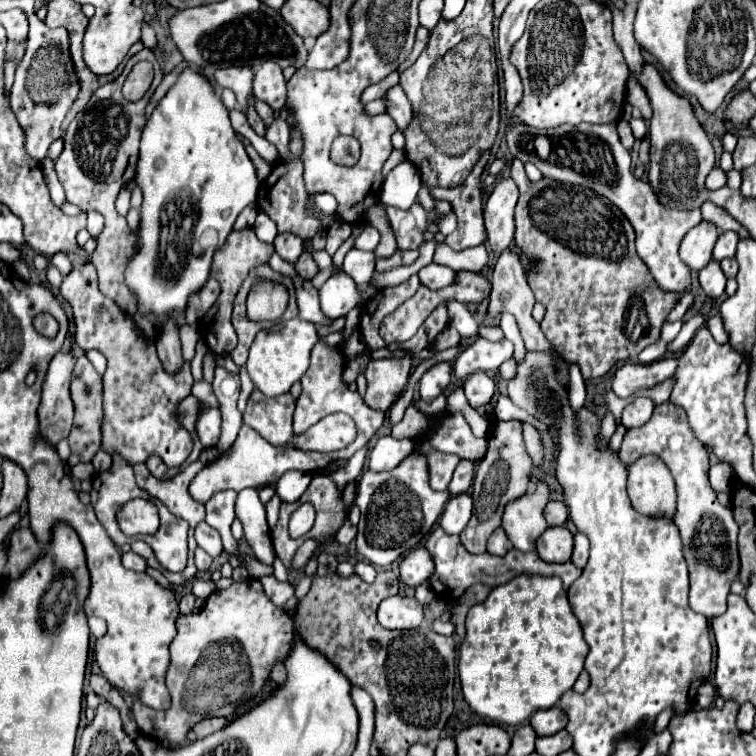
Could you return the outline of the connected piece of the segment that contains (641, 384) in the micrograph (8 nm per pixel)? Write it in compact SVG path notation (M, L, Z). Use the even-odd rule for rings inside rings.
M670 356L660 358L652 364L628 362L616 370L614 380L612 380L612 390L620 398L628 398L638 390L652 388L652 386L664 382L666 378L674 376L674 368L676 368L676 358L670 358Z

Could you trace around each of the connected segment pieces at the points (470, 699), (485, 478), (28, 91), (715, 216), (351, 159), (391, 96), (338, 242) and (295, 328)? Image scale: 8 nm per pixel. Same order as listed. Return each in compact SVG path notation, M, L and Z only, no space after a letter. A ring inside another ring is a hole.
M518 576L508 584L494 588L488 598L470 608L466 616L466 638L458 650L458 676L462 694L472 712L494 722L520 726L530 720L536 710L552 708L560 696L570 690L584 670L588 648L574 612L570 612L568 596L558 578Z
M496 422L492 436L488 440L488 452L482 458L482 462L476 468L474 486L472 486L472 500L474 500L474 514L460 534L460 540L464 548L472 554L486 552L486 540L488 536L502 526L502 514L504 506L528 492L528 482L532 478L532 460L526 452L524 440L522 440L522 428L520 422Z
M30 24L28 48L22 64L16 68L16 80L10 96L12 112L24 130L26 152L40 162L46 156L50 144L60 138L62 122L78 96L78 78L74 76L74 66L68 50L68 32L64 28L50 30L46 24L42 24L42 28L32 32Z
M704 204L702 214L704 214L704 220L710 220L724 230L734 230L734 232L738 232L738 236L748 236L746 228L742 228L742 224L738 224L732 216L728 216L726 210L718 208L716 204Z
M338 136L332 142L332 162L336 164L356 164L360 158L360 144L350 136Z
M400 84L392 86L386 94L384 94L384 104L386 104L386 112L392 116L392 120L398 124L398 128L406 128L406 124L410 124L412 120L412 108L410 102L402 90Z
M336 220L332 224L332 228L328 230L328 242L326 242L326 252L330 256L334 256L334 252L342 246L342 242L346 242L352 236L352 226L350 224L342 224L342 220Z
M292 318L278 330L260 330L250 346L250 356L246 362L248 376L264 396L268 398L280 396L288 392L290 386L304 376L310 364L310 350L316 342L318 342L316 326L302 318Z

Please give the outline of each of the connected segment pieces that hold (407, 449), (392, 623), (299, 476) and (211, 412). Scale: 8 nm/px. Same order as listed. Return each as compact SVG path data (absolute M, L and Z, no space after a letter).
M392 436L378 438L378 442L370 450L370 470L392 470L396 468L406 456L414 452L416 444L410 438L396 440Z
M390 596L382 600L378 608L378 622L388 630L418 628L422 620L424 620L424 612L416 598Z
M286 472L276 484L276 494L282 502L298 502L306 492L310 480L312 476L308 472Z
M206 408L206 412L202 412L202 416L198 416L198 436L206 448L212 448L218 444L220 422L222 422L220 410L216 410L216 408Z

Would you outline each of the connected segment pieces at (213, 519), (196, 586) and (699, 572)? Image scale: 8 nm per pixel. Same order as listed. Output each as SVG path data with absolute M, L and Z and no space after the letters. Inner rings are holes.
M234 490L216 492L206 502L206 522L222 534L223 549L229 555L237 556L238 542L232 538L231 525L234 522Z
M194 580L192 584L192 594L196 598L208 598L212 592L216 590L216 584L210 580L210 582L204 582L204 580Z
M666 402L654 408L652 418L640 428L628 428L620 448L620 460L632 464L638 456L654 454L660 456L670 468L676 480L678 508L674 522L680 528L684 542L684 556L690 570L690 608L706 618L714 618L726 612L726 598L730 594L730 584L738 578L740 560L738 560L738 524L732 516L730 506L722 506L716 500L716 494L708 482L708 448L694 436L688 426L686 414L682 408Z

